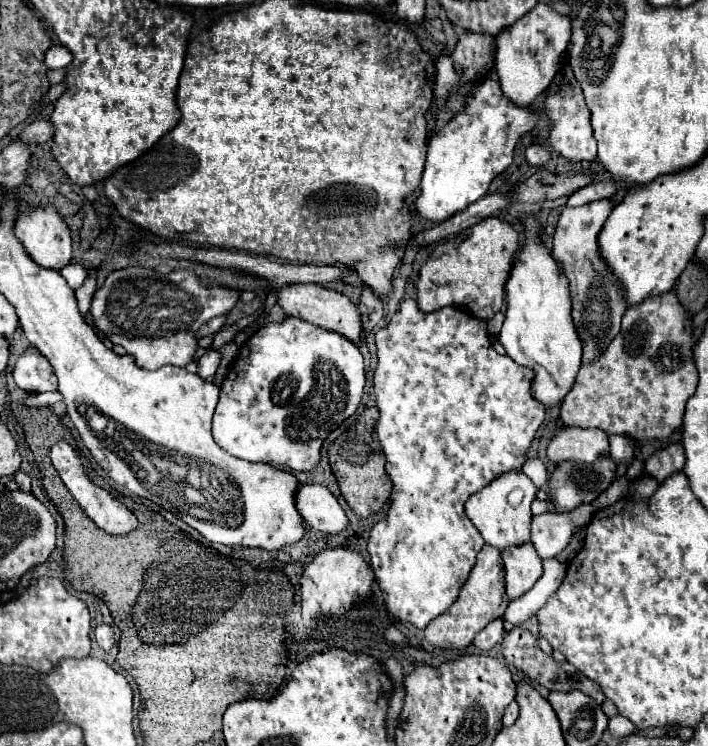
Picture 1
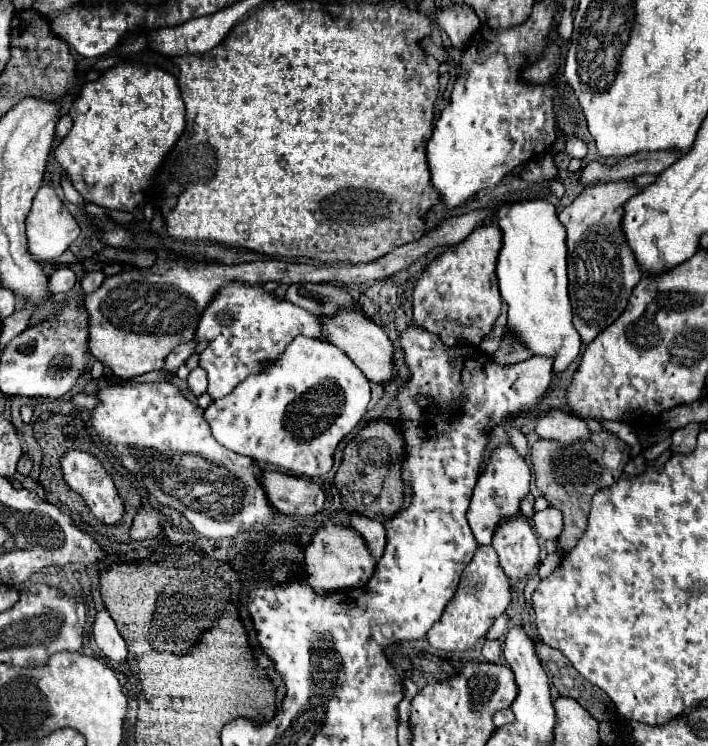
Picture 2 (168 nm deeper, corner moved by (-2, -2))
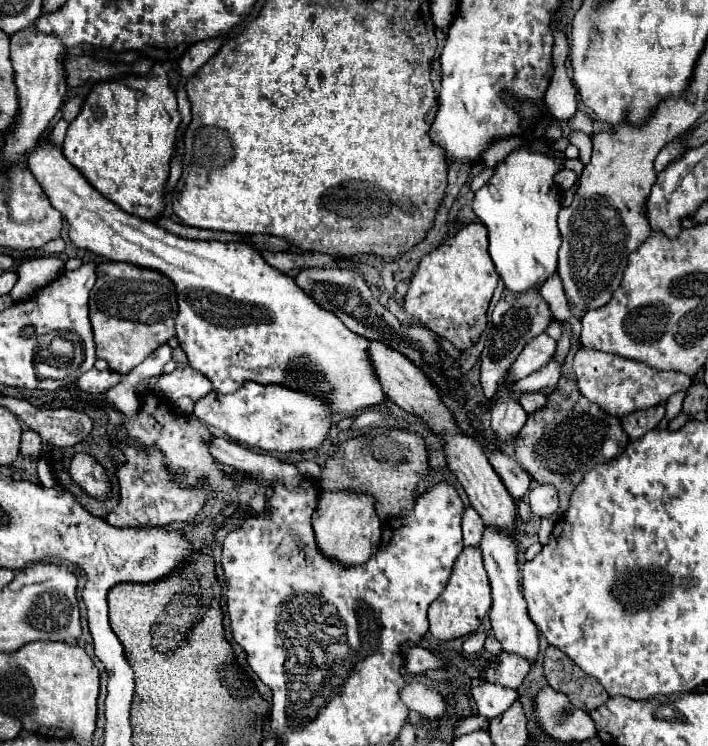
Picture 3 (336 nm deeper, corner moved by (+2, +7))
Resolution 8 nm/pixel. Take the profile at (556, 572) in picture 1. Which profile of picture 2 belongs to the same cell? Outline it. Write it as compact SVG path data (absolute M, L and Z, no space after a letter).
M507 613L501 615L501 617L491 625L491 629L489 629L489 633L487 633L487 639L501 639L503 633L509 629L509 623L511 623L509 615L507 615Z

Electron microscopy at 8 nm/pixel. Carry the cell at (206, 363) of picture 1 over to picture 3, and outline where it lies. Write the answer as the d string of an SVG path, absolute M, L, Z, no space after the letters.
M185 366L185 368L173 370L171 374L163 374L159 378L153 394L163 396L169 402L175 402L181 396L189 396L193 402L197 402L211 390L213 390L213 386L203 374L199 374L191 366Z

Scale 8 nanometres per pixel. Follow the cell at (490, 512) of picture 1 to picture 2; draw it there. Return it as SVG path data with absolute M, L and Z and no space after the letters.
M497 447L475 485L471 505L467 509L467 521L479 545L491 545L499 521L509 521L521 515L521 501L529 495L529 485L531 485L529 465L517 455L513 447Z

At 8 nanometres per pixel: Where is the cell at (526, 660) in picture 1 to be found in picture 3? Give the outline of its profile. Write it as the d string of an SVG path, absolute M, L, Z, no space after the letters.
M553 646L547 648L543 666L549 686L567 694L571 704L581 710L595 710L609 698L605 688L593 676L577 670L577 666L573 666L573 662Z

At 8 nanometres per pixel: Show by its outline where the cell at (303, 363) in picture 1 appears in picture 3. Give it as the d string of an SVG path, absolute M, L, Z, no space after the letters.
M245 382L235 394L207 394L195 402L193 416L235 442L283 454L315 450L331 428L331 412L323 398L289 390L279 384L261 386L257 382Z

